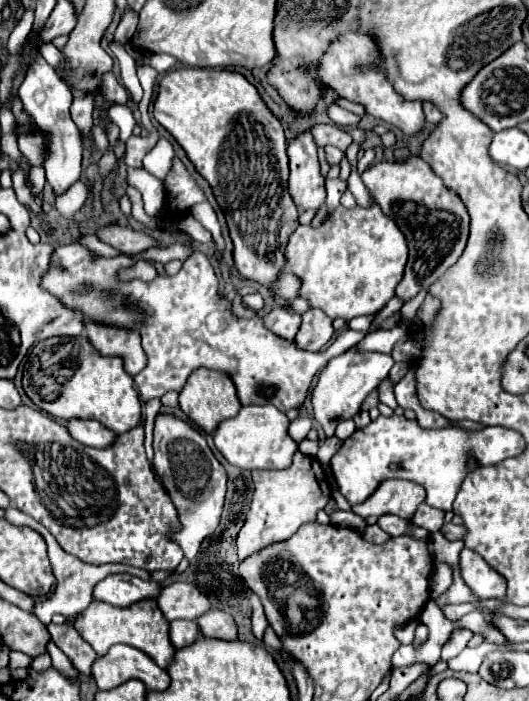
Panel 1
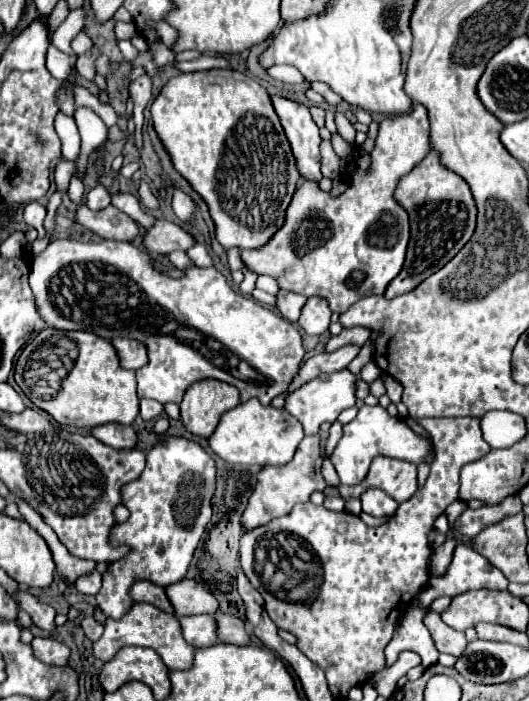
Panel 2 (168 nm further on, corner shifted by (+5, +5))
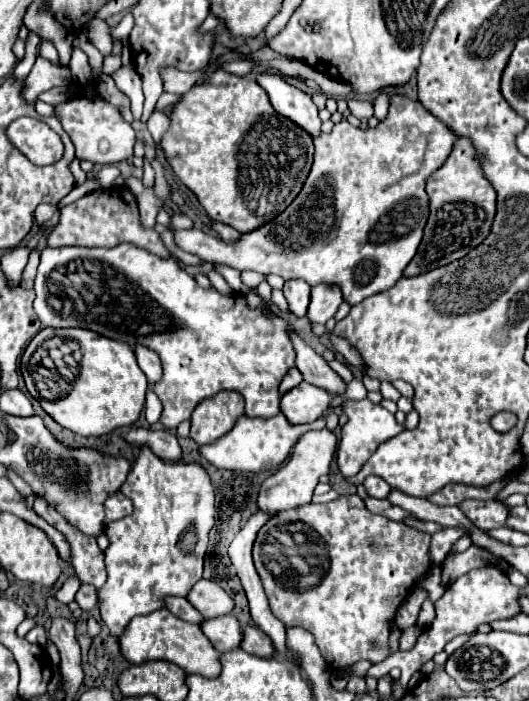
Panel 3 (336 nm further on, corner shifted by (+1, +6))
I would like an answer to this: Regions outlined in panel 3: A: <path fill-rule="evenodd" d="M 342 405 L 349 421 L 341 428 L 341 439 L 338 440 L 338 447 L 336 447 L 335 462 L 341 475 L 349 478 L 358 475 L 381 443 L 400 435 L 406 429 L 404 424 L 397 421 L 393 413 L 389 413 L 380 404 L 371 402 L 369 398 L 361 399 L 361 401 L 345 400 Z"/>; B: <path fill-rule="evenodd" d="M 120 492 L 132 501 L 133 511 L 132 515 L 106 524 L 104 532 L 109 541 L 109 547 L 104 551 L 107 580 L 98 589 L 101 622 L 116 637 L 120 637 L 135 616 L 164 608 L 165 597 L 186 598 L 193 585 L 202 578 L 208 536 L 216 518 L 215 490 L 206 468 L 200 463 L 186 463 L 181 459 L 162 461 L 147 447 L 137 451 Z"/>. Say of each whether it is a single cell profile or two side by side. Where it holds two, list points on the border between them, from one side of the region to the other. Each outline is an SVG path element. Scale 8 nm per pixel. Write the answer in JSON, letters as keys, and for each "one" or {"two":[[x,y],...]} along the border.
{"A":"one","B":"one"}

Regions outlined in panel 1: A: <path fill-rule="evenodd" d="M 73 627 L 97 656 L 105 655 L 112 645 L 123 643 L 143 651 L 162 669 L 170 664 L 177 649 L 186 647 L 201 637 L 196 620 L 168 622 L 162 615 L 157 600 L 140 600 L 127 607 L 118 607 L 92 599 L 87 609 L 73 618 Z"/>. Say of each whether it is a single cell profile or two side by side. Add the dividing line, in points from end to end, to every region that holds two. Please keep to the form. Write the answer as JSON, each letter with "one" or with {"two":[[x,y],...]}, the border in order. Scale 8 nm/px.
{"A":{"two":[[169,622],[169,641],[176,649]]}}

